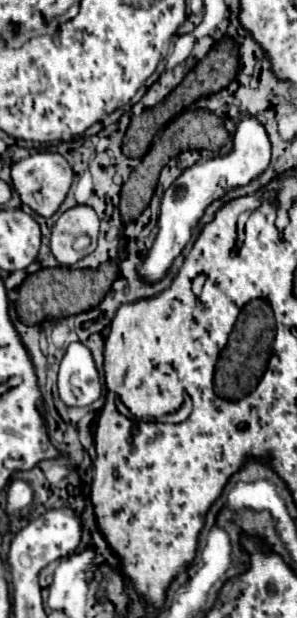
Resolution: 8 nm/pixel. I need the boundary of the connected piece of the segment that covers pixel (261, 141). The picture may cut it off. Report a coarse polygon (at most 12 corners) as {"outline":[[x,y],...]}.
{"outline":[[253,116],[233,148],[187,168],[161,200],[159,232],[137,266],[145,284],[173,260],[213,200],[269,166],[271,144]]}

